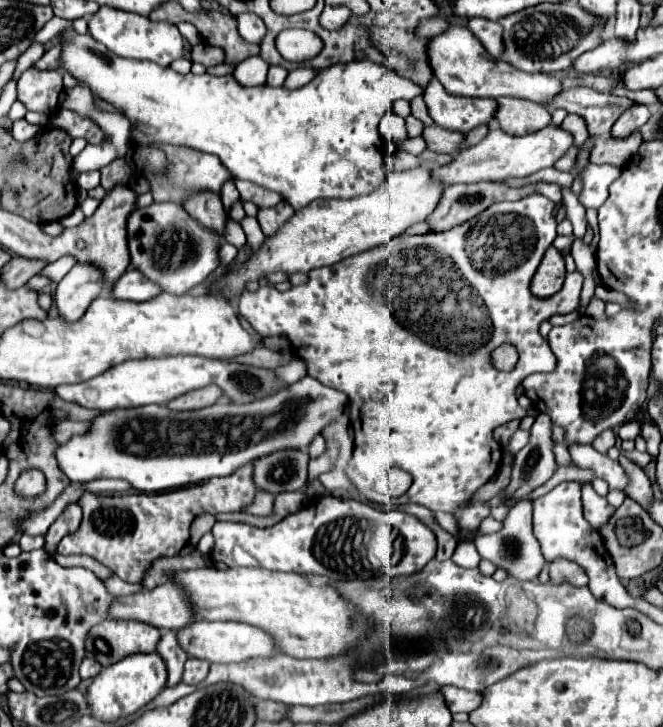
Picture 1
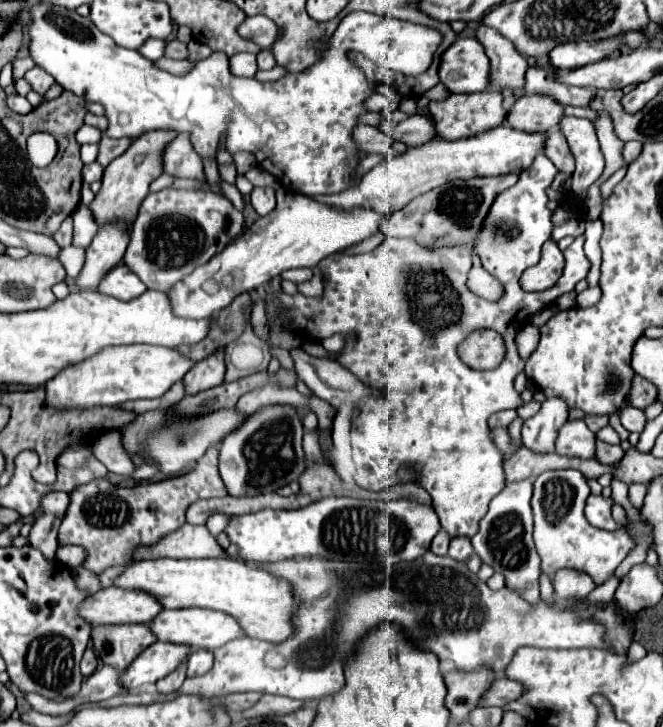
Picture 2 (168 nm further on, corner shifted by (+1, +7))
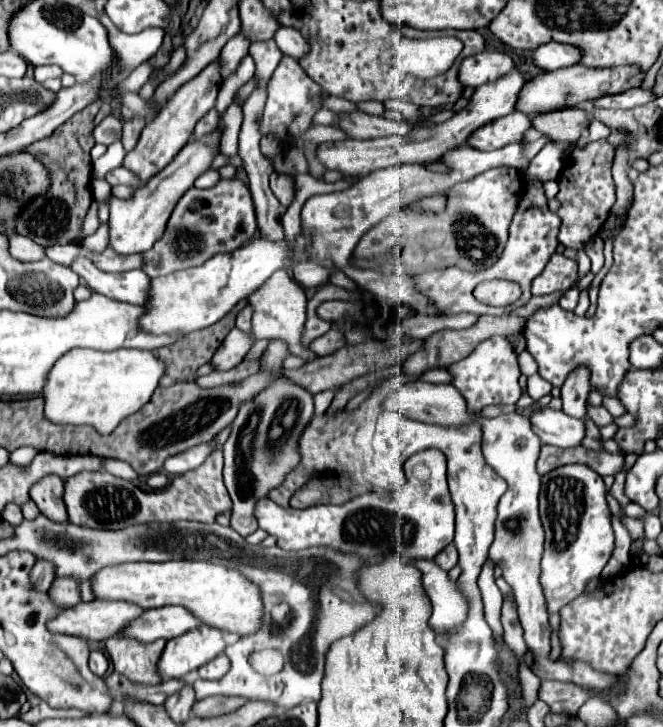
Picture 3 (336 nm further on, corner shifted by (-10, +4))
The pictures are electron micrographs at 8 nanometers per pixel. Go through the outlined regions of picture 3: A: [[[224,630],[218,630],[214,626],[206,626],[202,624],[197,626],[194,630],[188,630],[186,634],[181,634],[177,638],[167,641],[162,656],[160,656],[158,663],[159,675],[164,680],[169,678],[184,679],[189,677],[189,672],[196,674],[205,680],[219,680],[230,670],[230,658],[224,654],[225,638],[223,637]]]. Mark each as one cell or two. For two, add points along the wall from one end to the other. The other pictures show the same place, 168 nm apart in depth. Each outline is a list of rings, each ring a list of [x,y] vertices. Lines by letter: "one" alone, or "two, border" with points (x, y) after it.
A: two, border (223, 653), (201, 665), (195, 673)

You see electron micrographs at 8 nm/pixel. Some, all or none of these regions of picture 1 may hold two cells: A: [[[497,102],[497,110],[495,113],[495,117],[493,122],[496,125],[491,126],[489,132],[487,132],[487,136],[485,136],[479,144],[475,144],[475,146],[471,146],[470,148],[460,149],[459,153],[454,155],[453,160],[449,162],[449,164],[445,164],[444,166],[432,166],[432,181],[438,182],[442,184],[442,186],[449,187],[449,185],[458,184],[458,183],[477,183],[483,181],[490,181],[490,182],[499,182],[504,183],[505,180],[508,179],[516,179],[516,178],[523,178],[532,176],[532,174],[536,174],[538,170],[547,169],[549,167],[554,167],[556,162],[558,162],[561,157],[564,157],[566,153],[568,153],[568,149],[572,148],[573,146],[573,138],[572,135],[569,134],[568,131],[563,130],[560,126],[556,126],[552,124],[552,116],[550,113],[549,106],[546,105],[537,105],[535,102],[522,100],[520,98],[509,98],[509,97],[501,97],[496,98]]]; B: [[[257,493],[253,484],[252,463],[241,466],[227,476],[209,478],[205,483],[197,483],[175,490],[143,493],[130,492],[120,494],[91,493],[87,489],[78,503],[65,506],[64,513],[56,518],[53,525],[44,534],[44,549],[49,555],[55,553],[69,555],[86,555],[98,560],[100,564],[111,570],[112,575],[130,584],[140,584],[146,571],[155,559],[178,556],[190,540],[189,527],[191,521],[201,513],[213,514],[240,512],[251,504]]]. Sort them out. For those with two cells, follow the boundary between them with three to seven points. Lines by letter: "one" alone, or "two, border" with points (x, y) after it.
A: two, border (551, 123), (535, 132), (524, 135), (511, 135), (495, 125)
B: two, border (78, 502), (81, 511), (79, 524), (57, 544), (56, 552)

